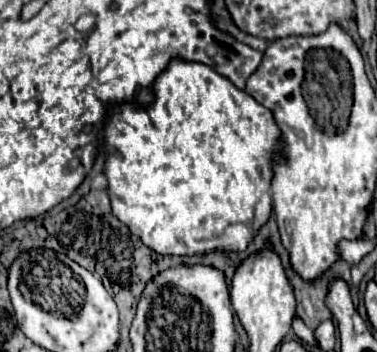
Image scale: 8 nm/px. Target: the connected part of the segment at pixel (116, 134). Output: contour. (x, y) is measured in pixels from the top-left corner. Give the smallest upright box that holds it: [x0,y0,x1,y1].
[104,58,276,254]

